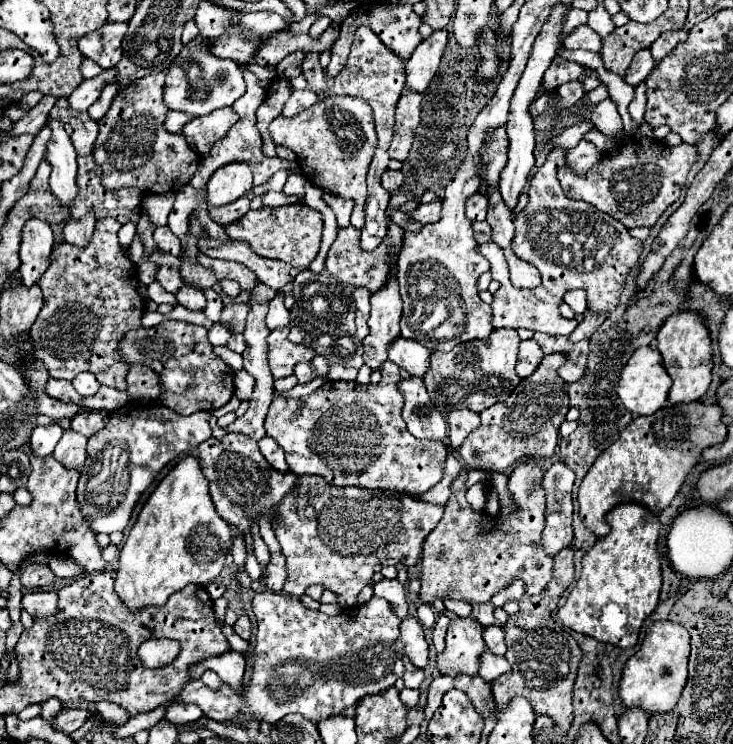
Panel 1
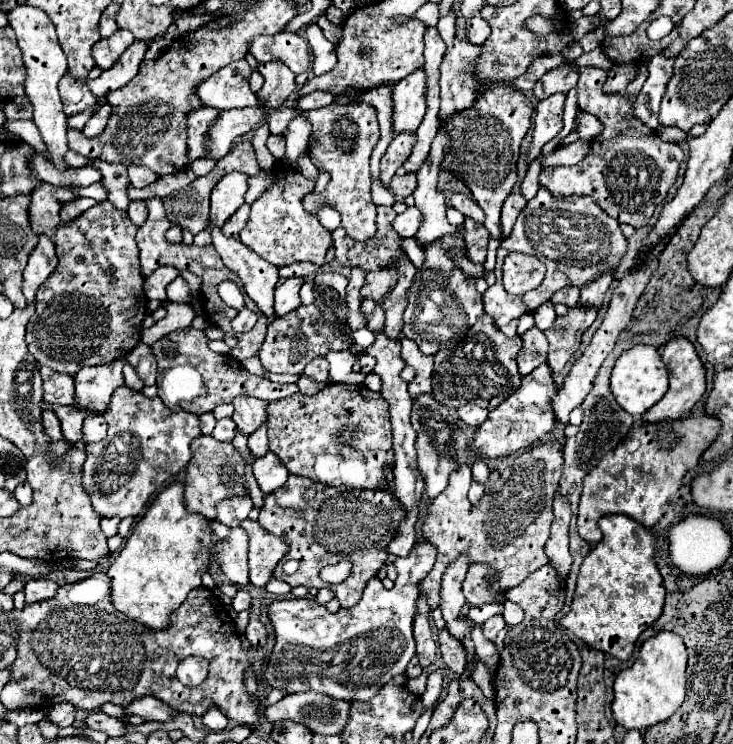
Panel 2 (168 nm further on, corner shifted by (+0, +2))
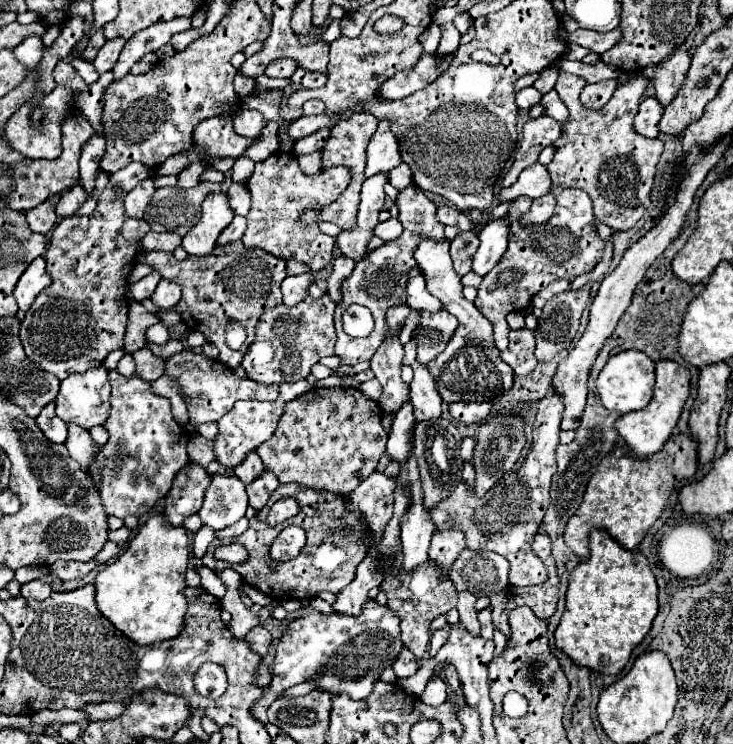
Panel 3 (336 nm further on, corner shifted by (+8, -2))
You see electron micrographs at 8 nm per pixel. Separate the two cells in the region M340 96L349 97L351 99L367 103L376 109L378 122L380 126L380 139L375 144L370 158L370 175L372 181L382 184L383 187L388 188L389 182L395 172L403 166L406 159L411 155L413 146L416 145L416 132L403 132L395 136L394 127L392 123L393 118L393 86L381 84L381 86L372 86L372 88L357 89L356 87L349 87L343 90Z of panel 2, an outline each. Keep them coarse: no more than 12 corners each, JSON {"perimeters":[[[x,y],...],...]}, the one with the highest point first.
{"perimeters":[[[393,86],[349,87],[339,95],[376,109],[380,139],[370,158],[372,181],[381,184],[380,161],[395,136]],[[416,132],[394,136],[380,161],[388,188],[395,172],[411,155]]]}

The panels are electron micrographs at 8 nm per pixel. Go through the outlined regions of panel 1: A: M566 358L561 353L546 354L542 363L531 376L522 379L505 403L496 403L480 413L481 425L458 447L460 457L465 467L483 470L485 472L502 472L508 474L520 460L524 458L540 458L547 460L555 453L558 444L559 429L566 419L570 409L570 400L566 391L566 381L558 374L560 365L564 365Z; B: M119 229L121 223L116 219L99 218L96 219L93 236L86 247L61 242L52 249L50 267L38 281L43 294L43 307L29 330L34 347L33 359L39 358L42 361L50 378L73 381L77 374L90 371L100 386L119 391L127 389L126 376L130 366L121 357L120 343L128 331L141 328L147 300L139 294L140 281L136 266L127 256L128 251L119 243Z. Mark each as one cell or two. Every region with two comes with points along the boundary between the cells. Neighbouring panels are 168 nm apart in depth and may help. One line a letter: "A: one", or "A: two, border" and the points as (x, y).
A: one
B: one

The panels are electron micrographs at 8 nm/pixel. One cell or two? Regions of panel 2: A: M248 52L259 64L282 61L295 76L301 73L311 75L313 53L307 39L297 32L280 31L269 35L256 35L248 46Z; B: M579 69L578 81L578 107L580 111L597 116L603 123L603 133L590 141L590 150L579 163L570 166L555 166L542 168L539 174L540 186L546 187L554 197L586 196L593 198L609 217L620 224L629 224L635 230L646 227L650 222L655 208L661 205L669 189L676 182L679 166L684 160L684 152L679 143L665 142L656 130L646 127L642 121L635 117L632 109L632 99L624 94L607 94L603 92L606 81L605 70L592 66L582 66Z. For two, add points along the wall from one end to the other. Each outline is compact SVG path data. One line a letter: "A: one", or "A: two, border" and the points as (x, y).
A: one
B: one

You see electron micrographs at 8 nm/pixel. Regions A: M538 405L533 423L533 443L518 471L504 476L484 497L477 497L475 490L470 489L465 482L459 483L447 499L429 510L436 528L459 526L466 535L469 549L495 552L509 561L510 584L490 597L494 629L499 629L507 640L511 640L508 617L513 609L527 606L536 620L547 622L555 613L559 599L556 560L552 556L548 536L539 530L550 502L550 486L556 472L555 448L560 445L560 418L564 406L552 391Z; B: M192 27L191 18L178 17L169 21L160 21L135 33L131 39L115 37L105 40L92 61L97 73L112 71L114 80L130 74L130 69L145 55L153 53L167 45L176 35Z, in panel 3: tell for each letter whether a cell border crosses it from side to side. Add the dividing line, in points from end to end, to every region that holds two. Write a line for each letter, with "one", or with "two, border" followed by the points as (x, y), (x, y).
A: two, border (539, 531), (532, 538), (530, 547), (546, 569), (544, 580), (532, 585), (509, 584)
B: two, border (126, 40), (119, 55), (112, 70)

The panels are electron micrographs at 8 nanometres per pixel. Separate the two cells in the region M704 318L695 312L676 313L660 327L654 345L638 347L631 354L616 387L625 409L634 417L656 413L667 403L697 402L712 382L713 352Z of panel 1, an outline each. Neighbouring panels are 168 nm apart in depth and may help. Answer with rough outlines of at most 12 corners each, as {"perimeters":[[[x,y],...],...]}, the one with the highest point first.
{"perimeters":[[[676,313],[654,345],[672,379],[668,403],[697,402],[712,382],[704,318]],[[655,345],[638,347],[616,389],[634,417],[667,405],[672,379]]]}

